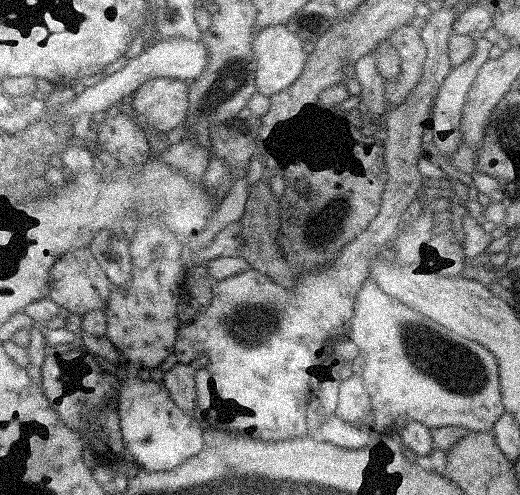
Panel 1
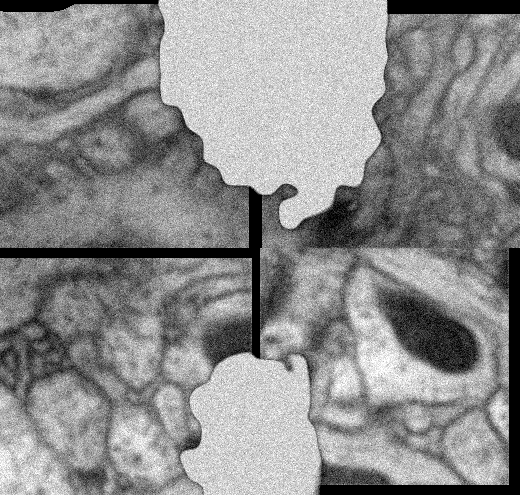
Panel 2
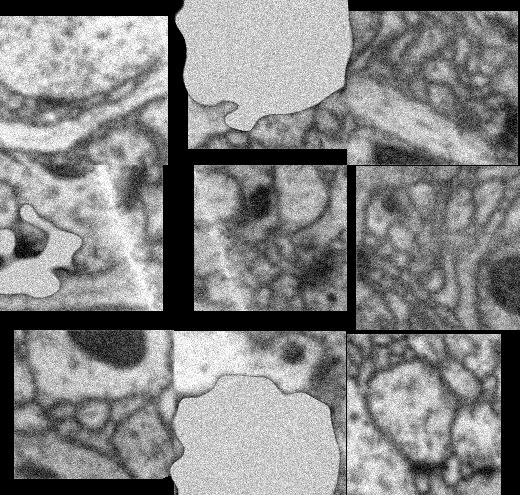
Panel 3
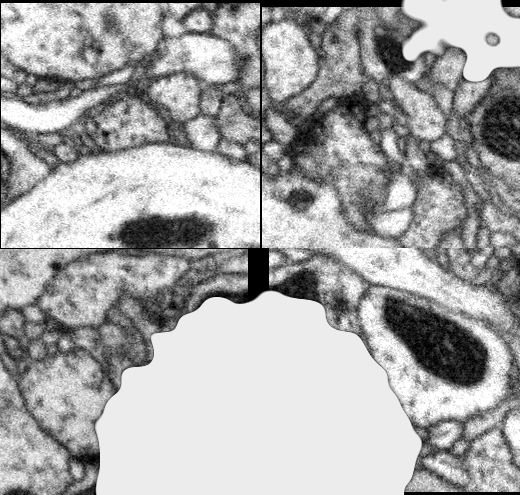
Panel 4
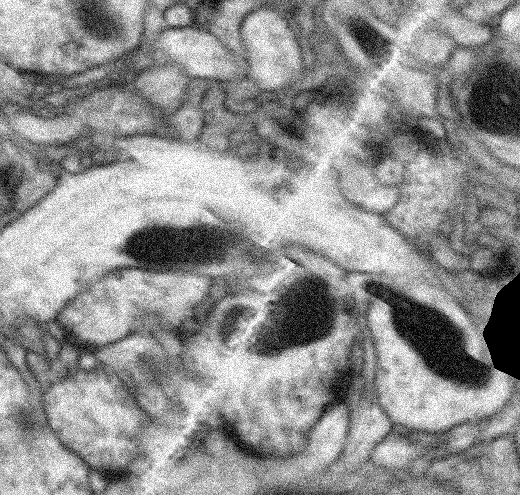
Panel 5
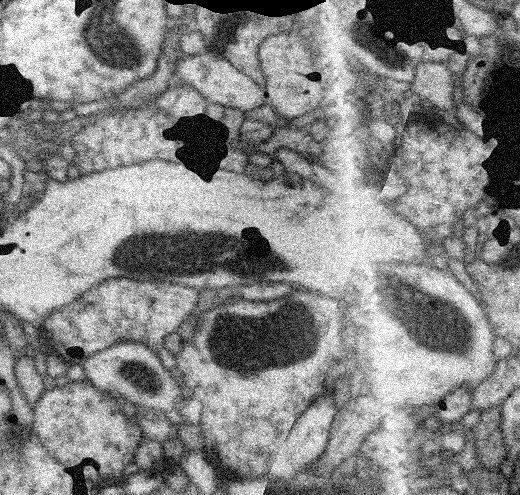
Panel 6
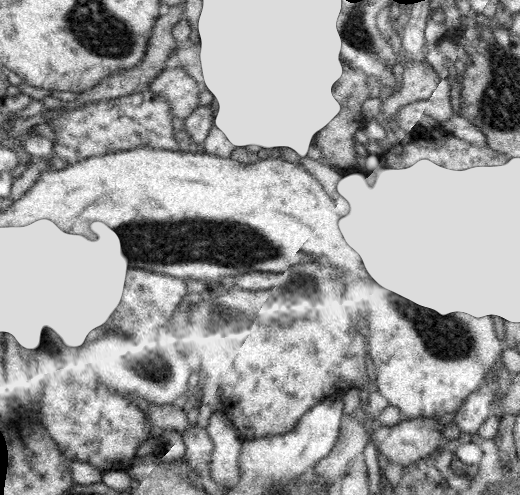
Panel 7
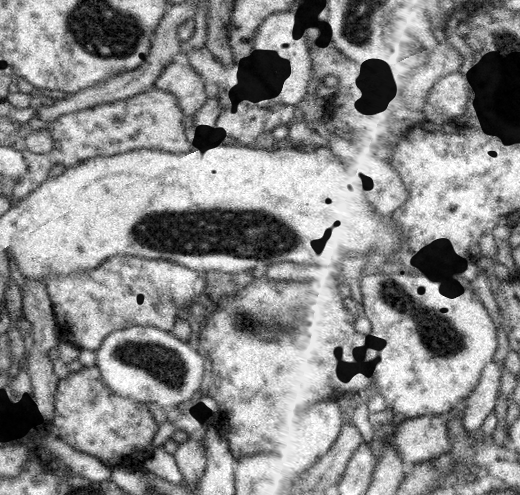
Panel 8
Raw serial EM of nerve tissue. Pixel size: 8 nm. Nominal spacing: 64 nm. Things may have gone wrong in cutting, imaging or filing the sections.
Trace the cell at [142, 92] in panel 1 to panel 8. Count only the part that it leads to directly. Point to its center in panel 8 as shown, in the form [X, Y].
[182, 80]

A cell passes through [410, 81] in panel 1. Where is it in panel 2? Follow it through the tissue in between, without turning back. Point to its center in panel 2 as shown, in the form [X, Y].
[419, 42]

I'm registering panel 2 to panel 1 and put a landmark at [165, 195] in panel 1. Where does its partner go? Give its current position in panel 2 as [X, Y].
[150, 210]

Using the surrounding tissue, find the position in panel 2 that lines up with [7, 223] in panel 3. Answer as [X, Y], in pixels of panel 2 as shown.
[175, 421]

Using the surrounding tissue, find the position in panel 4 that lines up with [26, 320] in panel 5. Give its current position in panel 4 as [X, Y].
[5, 305]

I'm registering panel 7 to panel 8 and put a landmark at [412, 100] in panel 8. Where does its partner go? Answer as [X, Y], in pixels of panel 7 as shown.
[385, 127]

